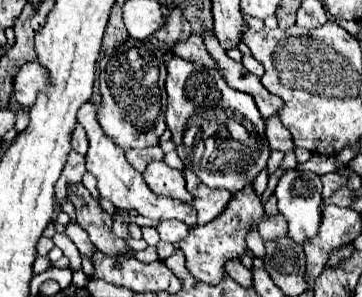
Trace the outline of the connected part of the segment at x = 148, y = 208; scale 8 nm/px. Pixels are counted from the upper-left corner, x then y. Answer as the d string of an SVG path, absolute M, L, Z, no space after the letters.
M85 103L81 107L81 111L77 113L77 121L85 127L87 131L87 137L89 137L89 151L85 155L87 159L87 171L91 171L95 177L97 177L97 189L99 189L99 195L103 199L109 199L117 209L123 209L123 211L137 211L139 215L143 217L149 217L153 221L163 221L163 219L179 219L183 221L187 227L193 227L197 223L197 213L193 209L193 205L185 203L185 201L177 201L177 199L171 199L171 197L155 197L145 181L143 181L143 175L137 173L125 159L123 151L113 145L113 141L109 141L109 137L105 137L99 121L97 121L97 107L91 105L91 103Z

